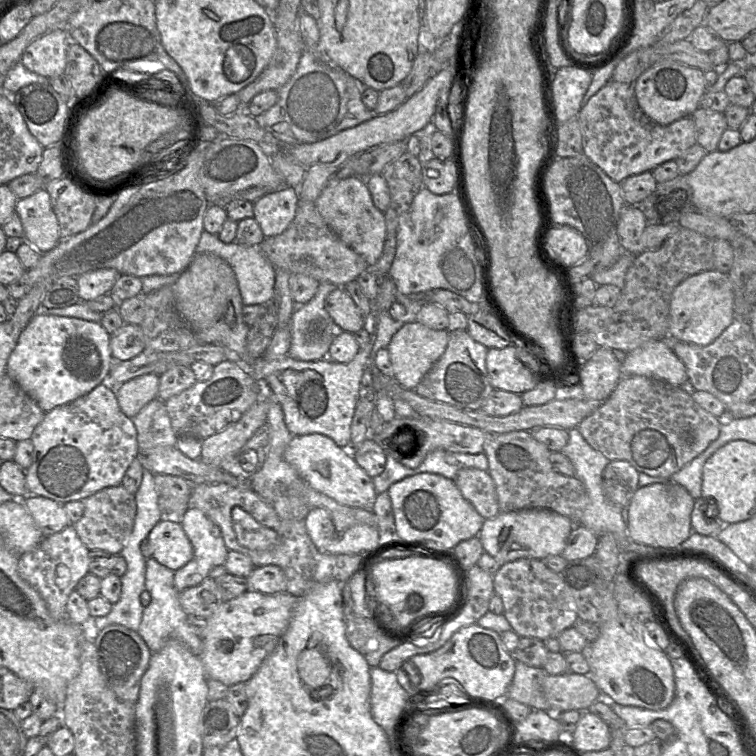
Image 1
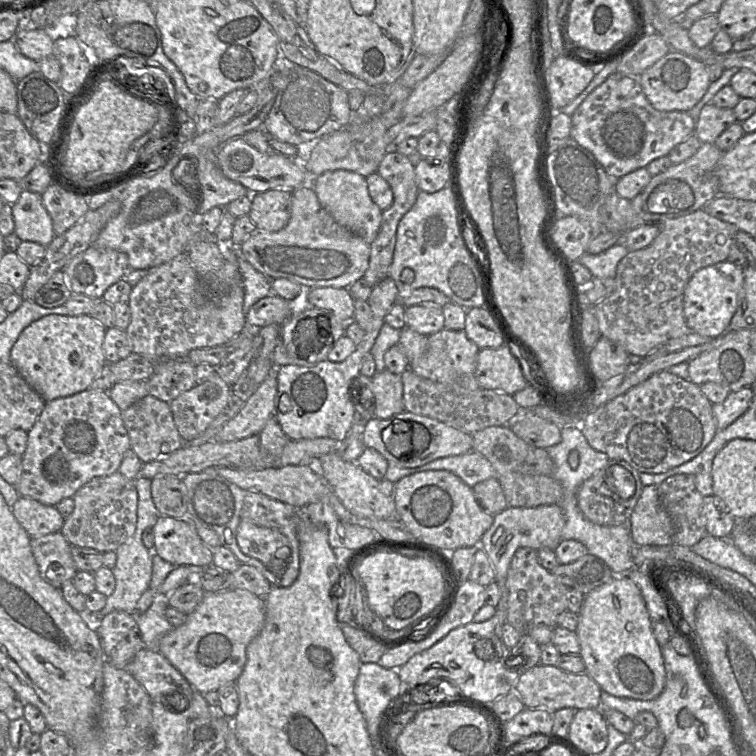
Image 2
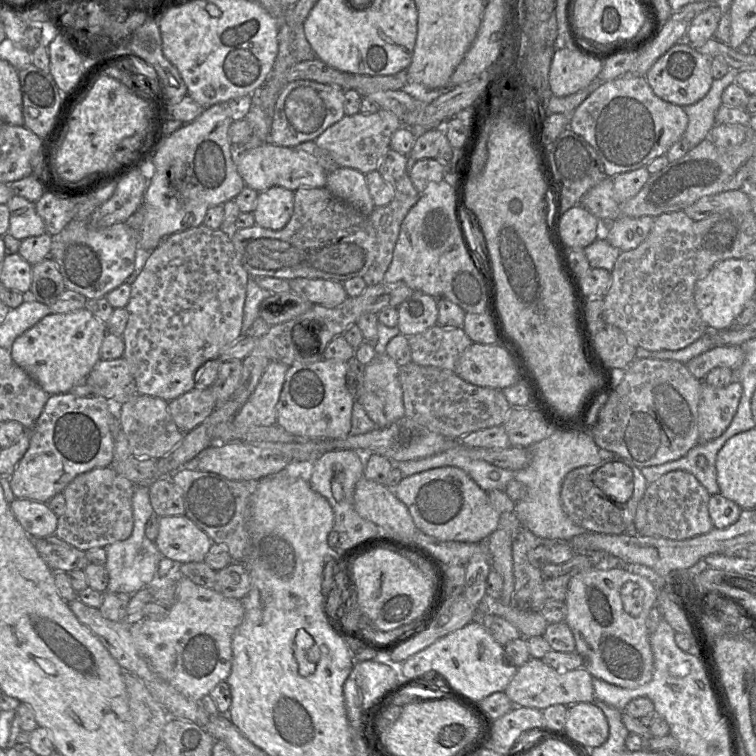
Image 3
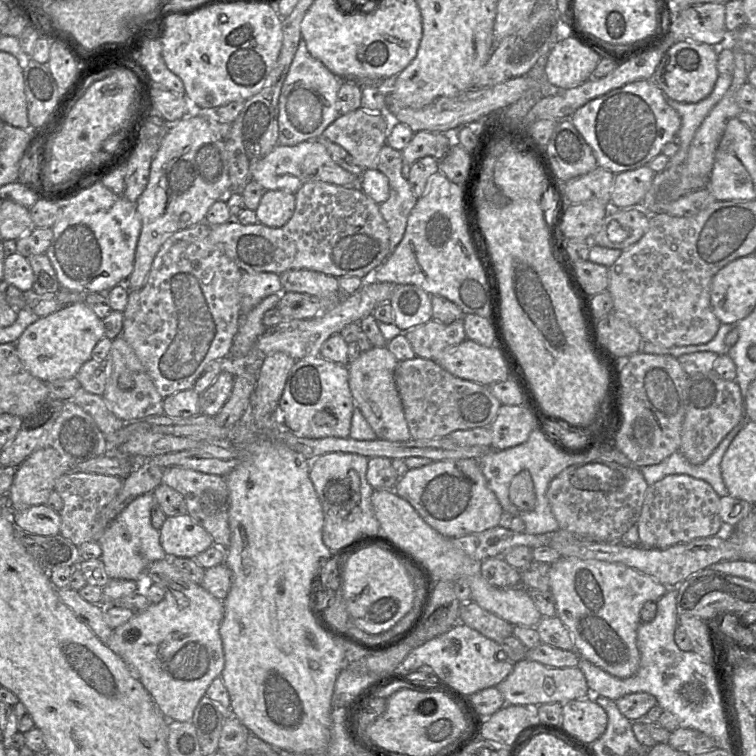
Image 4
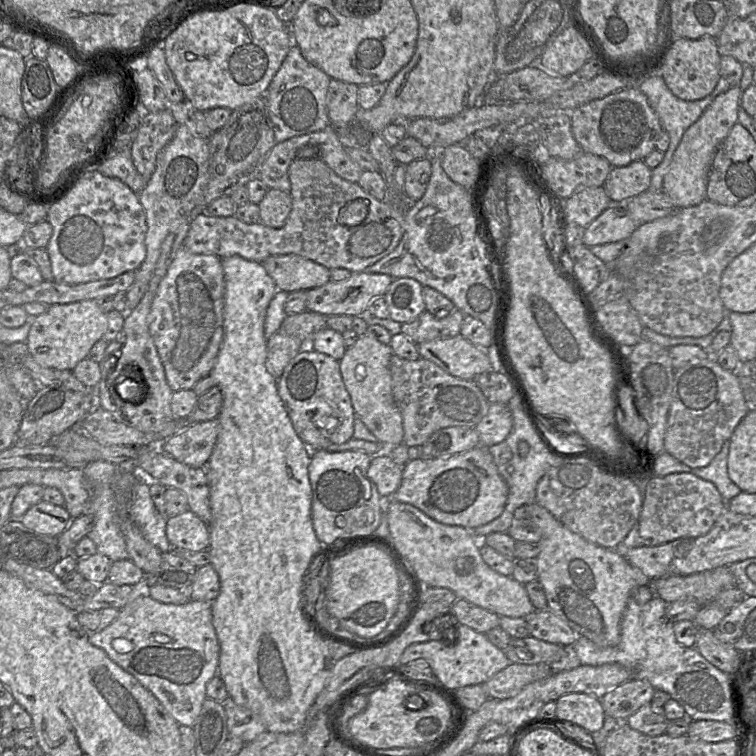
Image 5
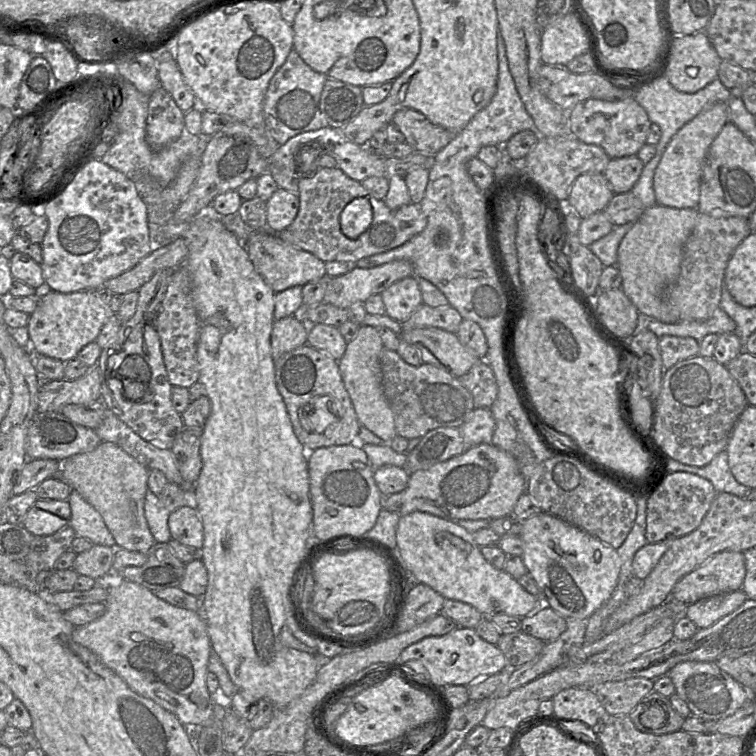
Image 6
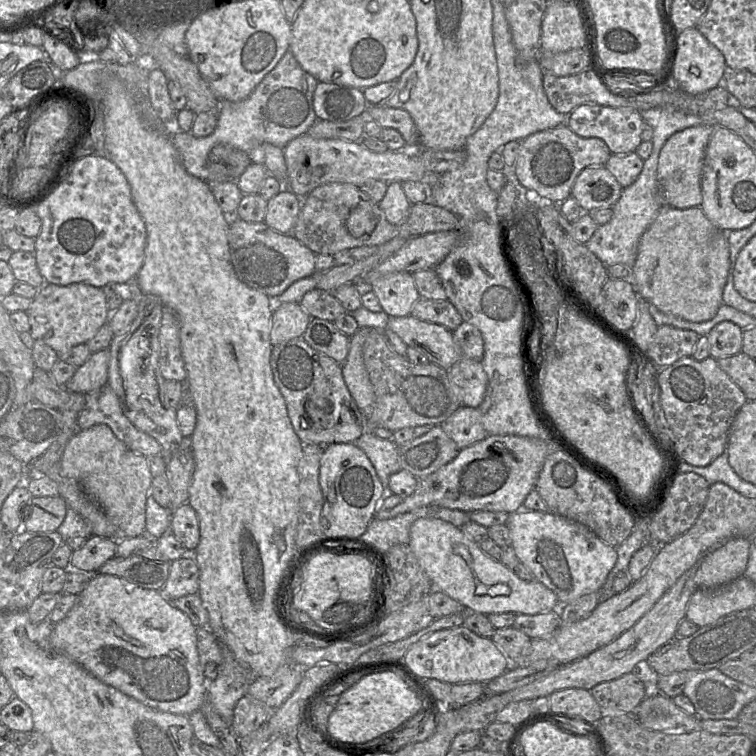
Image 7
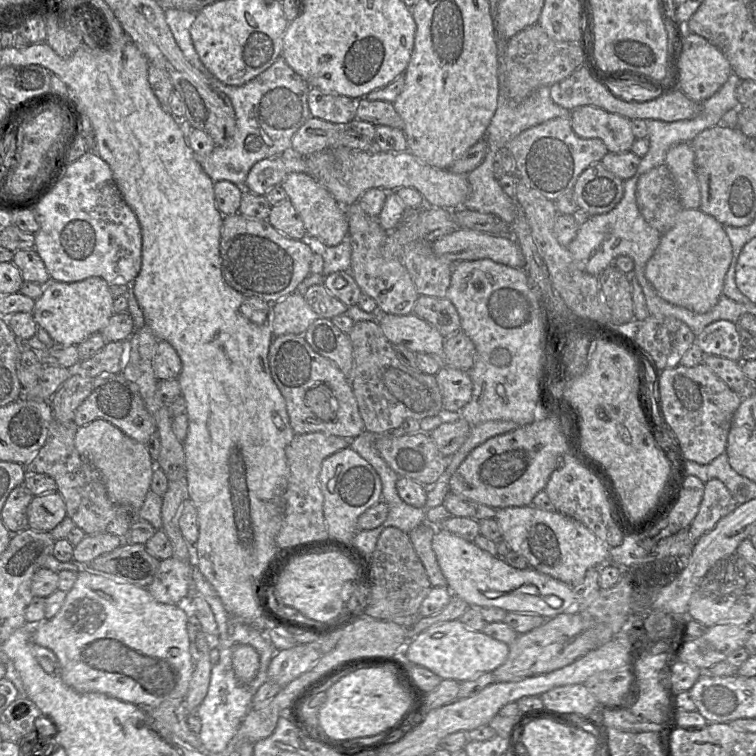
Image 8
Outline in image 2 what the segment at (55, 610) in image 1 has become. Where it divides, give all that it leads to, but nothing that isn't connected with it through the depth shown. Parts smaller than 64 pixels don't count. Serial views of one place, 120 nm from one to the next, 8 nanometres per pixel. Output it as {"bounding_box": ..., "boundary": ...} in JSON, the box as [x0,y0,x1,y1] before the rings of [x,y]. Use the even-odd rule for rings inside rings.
{"bounding_box":[31,531,78,589],"boundary":[[[61,531],[31,538],[31,550],[41,576],[57,589],[72,581],[78,572],[71,547]]]}

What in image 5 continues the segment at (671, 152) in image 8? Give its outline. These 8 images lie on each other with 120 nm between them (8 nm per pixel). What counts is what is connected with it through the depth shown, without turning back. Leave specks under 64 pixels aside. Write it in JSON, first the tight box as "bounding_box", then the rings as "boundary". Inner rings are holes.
{"bounding_box":[662,86,741,209],"boundary":[[[740,86],[730,87],[729,90],[718,95],[701,117],[683,134],[662,185],[662,191],[672,200],[676,209],[696,206],[707,199],[708,176],[712,161],[718,147],[738,122],[741,95]]]}

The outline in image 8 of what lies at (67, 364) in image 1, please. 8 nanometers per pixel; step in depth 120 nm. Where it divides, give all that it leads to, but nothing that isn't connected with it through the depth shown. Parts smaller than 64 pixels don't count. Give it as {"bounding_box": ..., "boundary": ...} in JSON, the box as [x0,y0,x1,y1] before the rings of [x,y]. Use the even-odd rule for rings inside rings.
{"bounding_box":[33,277,115,345],"boundary":[[[100,277],[65,283],[51,280],[35,300],[33,317],[37,325],[50,335],[56,344],[79,345],[88,337],[101,332],[115,314],[114,298],[109,283]]]}

